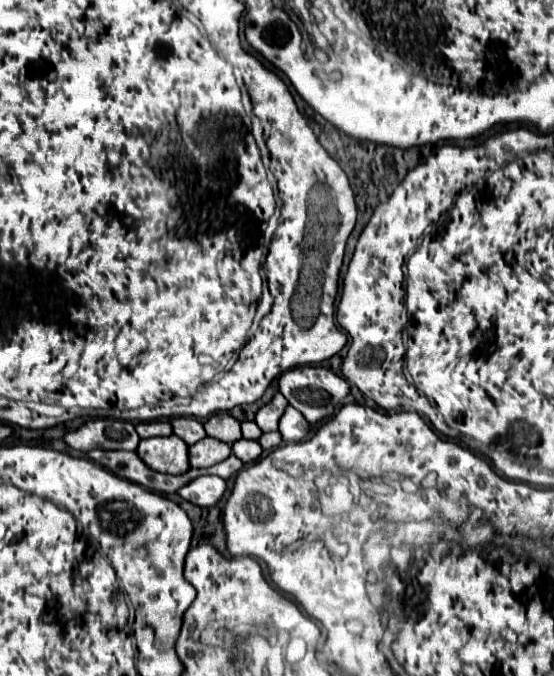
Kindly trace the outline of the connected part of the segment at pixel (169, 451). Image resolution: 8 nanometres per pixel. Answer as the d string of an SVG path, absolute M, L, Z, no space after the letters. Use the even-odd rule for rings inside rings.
M172 434L166 438L146 438L140 442L136 452L156 472L184 474L190 470L188 448L190 446L182 438Z

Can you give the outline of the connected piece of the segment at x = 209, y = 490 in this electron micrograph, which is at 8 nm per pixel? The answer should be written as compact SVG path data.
M200 476L192 480L188 486L180 488L178 494L198 506L214 506L226 492L226 480L218 476Z

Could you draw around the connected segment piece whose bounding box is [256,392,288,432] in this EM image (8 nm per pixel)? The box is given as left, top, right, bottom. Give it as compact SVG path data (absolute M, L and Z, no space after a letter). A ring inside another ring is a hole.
M280 392L274 394L272 402L268 402L264 408L258 410L258 414L256 414L256 424L260 424L260 428L262 428L264 432L278 430L278 422L280 422L280 418L282 418L286 406L288 406L288 400L286 400Z

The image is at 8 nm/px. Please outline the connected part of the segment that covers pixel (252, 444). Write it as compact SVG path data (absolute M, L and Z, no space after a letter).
M238 440L232 444L232 454L238 456L244 464L250 464L262 456L262 446L258 440Z

